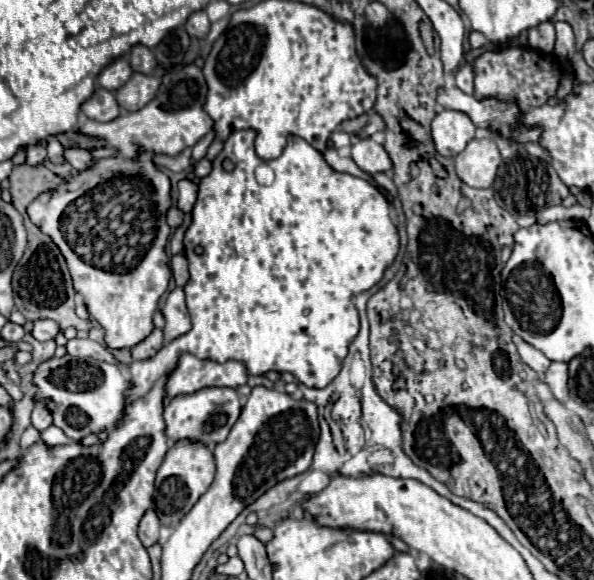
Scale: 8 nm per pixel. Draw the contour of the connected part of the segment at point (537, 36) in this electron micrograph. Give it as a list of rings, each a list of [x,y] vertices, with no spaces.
[[[543,22],[543,24],[535,26],[535,28],[531,28],[529,30],[529,44],[531,44],[531,40],[533,40],[535,50],[547,54],[552,53],[553,46],[555,46],[555,28],[553,28],[553,24]]]

